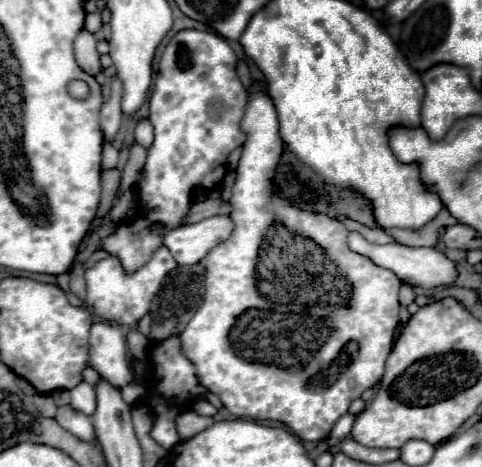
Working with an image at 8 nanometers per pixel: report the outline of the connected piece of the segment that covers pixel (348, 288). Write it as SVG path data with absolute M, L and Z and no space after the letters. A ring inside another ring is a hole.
M251 91L249 95L249 105L241 123L243 131L247 133L247 141L243 147L243 155L237 167L237 181L233 185L233 195L229 199L229 203L233 205L231 211L231 219L233 219L233 233L231 237L217 245L201 263L207 269L205 273L205 301L199 307L199 311L195 313L195 317L187 323L185 331L179 335L181 337L181 347L185 357L195 365L197 369L197 377L199 381L211 391L215 393L227 411L231 411L235 417L251 417L257 421L279 421L283 425L287 425L299 439L303 441L321 441L327 437L327 433L331 431L333 423L347 413L349 405L353 399L357 399L365 389L377 385L383 377L383 367L387 361L387 355L393 347L395 341L395 333L399 329L399 285L401 281L395 277L395 273L373 265L369 259L353 253L347 249L347 229L345 225L337 223L335 219L329 219L327 215L321 213L307 213L301 211L293 205L289 205L287 201L283 201L277 193L275 193L275 185L273 185L273 173L275 167L279 163L279 155L283 151L283 141L279 137L279 123L277 123L277 113L273 107L273 101L265 95L265 93L255 93Z

